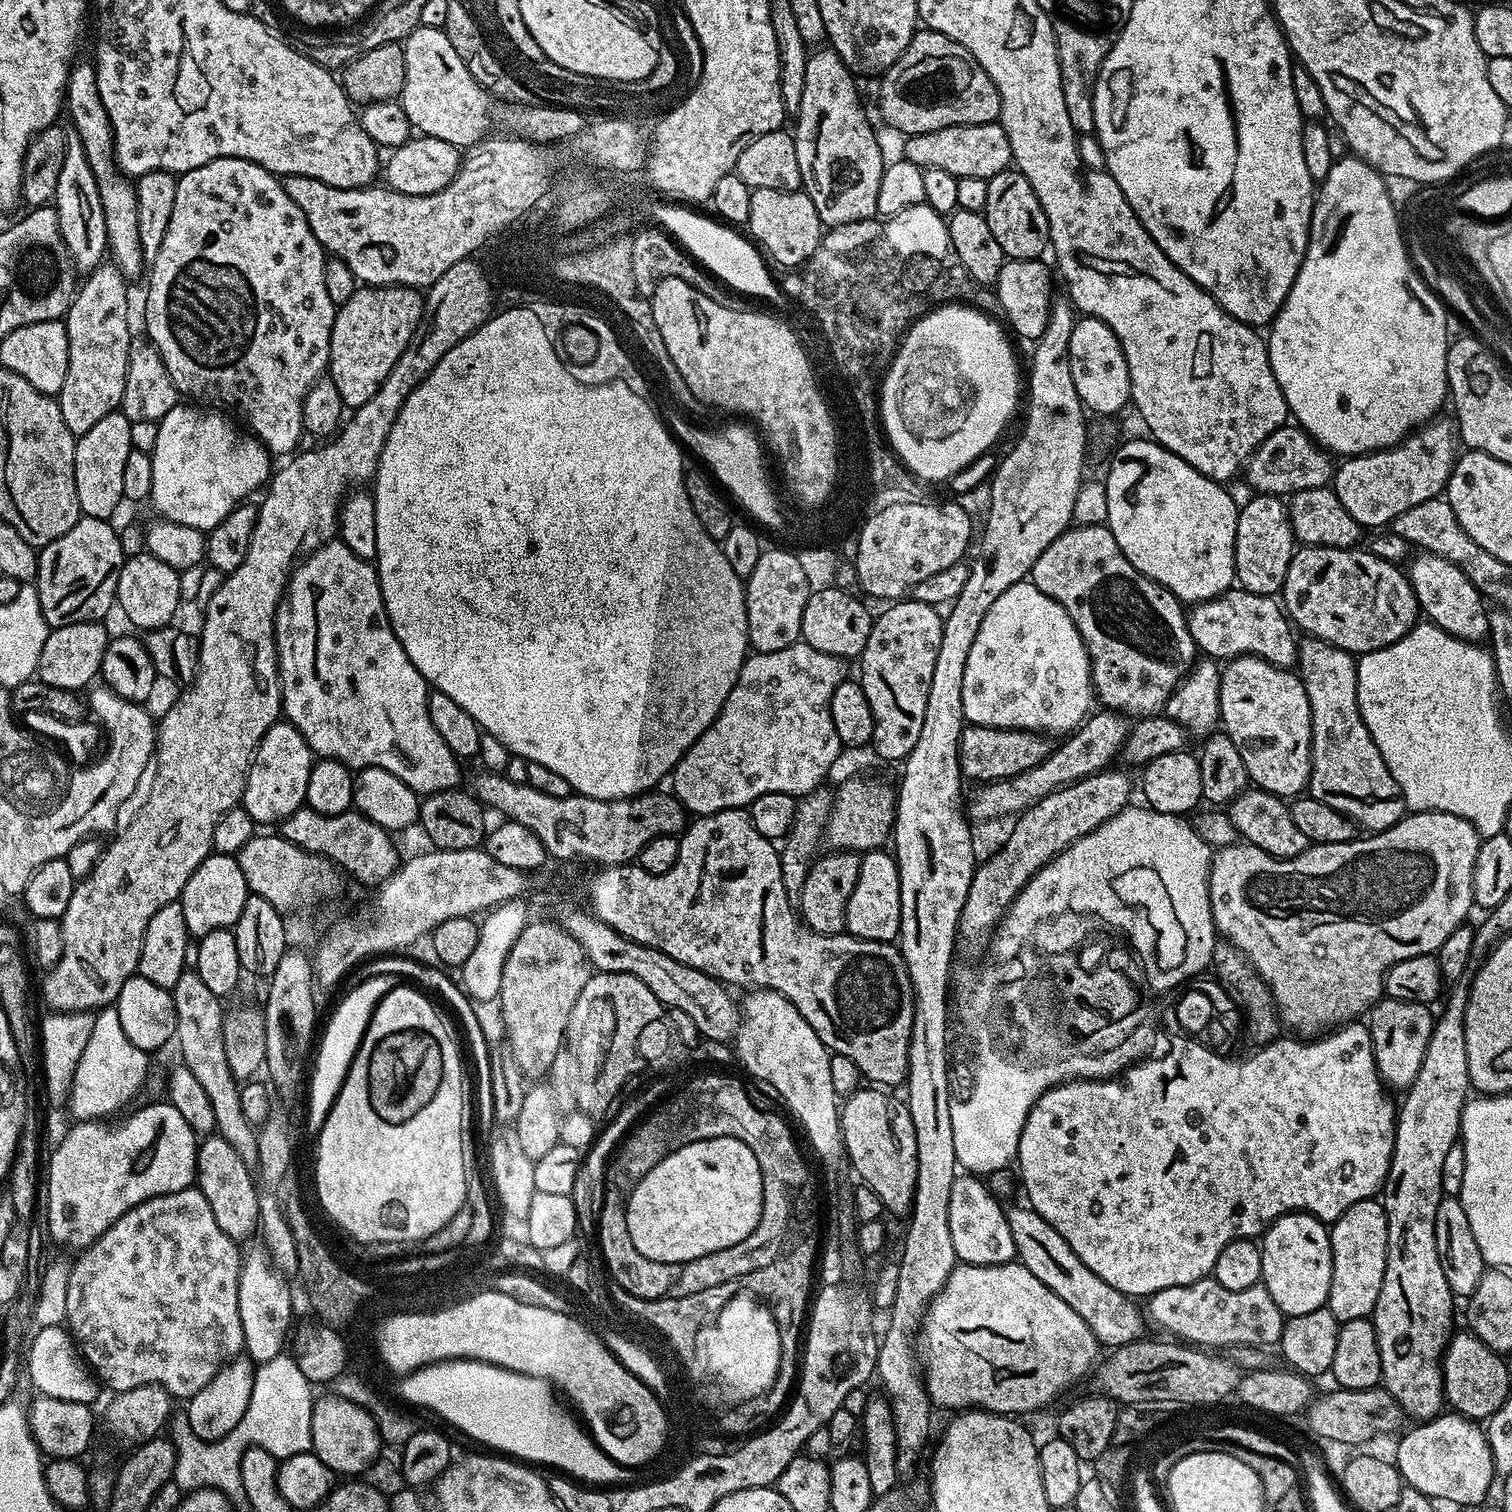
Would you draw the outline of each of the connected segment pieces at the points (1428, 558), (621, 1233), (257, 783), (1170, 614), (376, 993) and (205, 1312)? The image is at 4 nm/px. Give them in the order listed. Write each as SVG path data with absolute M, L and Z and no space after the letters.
M1425 551L1416 555L1411 557L1412 565L1406 568L1406 575L1412 583L1416 600L1420 603L1421 613L1431 623L1438 625L1459 640L1483 641L1488 634L1489 609L1484 608L1485 597L1480 595L1474 582L1470 582L1470 578L1466 578L1466 574L1458 570L1454 562L1446 562L1446 558Z
M609 1187L605 1194L605 1204L602 1206L600 1223L596 1227L595 1239L600 1240L600 1252L604 1255L604 1264L612 1275L615 1287L626 1290L628 1294L642 1297L664 1297L669 1295L671 1287L678 1281L681 1265L654 1262L654 1258L646 1258L646 1254L638 1254L634 1242L630 1242L630 1230L626 1226L626 1207L622 1192Z
M277 722L266 730L252 757L252 765L248 767L242 801L246 814L250 814L257 826L279 825L287 816L294 814L294 810L305 807L306 782L313 763L311 746L293 724Z
M1102 524L1073 526L1059 536L1046 550L1042 558L1034 562L1030 582L1042 590L1054 602L1058 602L1070 614L1078 634L1082 634L1088 657L1092 663L1094 696L1105 709L1121 713L1129 718L1143 718L1163 709L1170 694L1188 675L1198 659L1198 649L1188 629L1185 609L1170 590L1158 582L1146 578L1118 550L1114 534Z
M379 974L374 978L367 978L366 981L348 988L345 996L341 998L340 1005L332 1012L332 1017L328 1020L328 1025L323 1028L318 1036L316 1048L316 1061L311 1061L310 1072L312 1068L312 1081L308 1084L308 1119L306 1120L307 1131L311 1131L317 1126L322 1126L326 1122L326 1118L332 1109L332 1103L338 1098L340 1088L344 1084L346 1074L350 1070L352 1060L356 1056L358 1046L364 1037L364 1031L368 1028L370 1018L374 1014L374 1010L378 1006L378 1002L382 1002L382 998L386 998L386 994L390 994L390 990L401 987L402 980L399 976L392 974Z
M195 1186L178 1190L174 1194L155 1196L134 1206L126 1214L122 1214L122 1218L118 1218L118 1222L114 1222L110 1230L106 1230L106 1234L99 1236L89 1248L83 1249L77 1255L80 1257L71 1261L68 1269L70 1286L66 1286L66 1327L72 1333L72 1339L76 1341L81 1356L87 1360L88 1367L101 1385L105 1389L112 1388L111 1391L117 1393L134 1390L138 1386L157 1384L159 1388L165 1388L169 1396L177 1401L186 1402L191 1396L198 1394L198 1390L202 1390L202 1386L206 1386L206 1382L210 1382L229 1360L235 1360L241 1355L246 1348L238 1302L241 1255L237 1241L222 1234L222 1229L214 1218L214 1210L210 1210L210 1202L206 1202L200 1189Z

